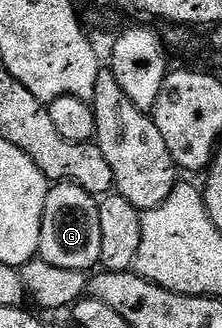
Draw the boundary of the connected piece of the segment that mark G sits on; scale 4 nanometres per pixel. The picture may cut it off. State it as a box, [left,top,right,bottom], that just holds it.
[38,183,101,272]

